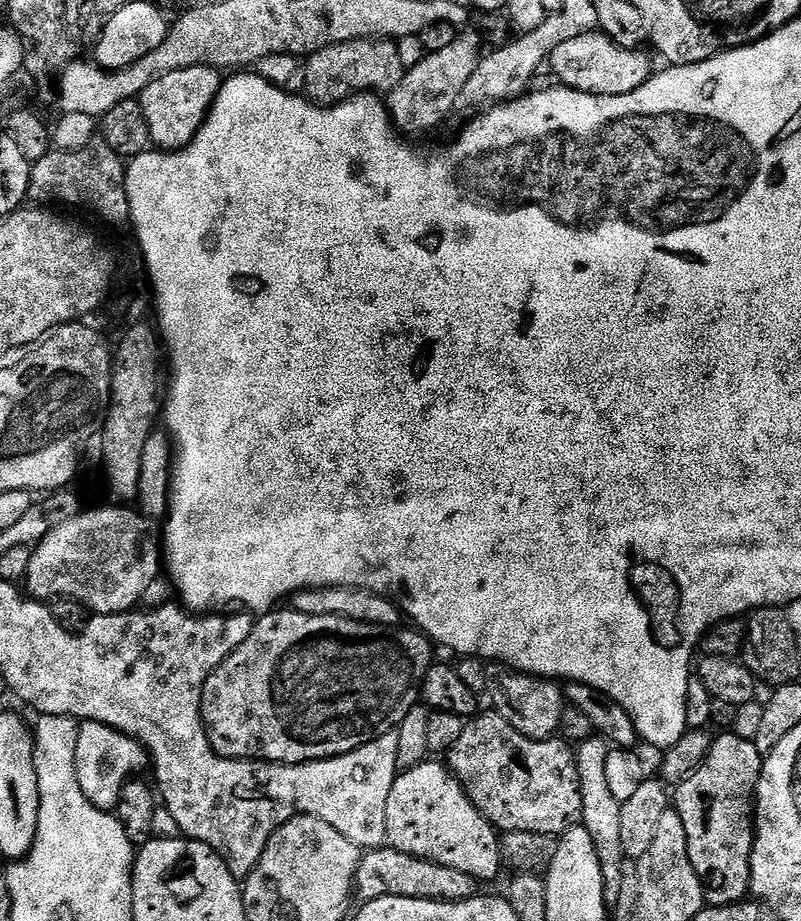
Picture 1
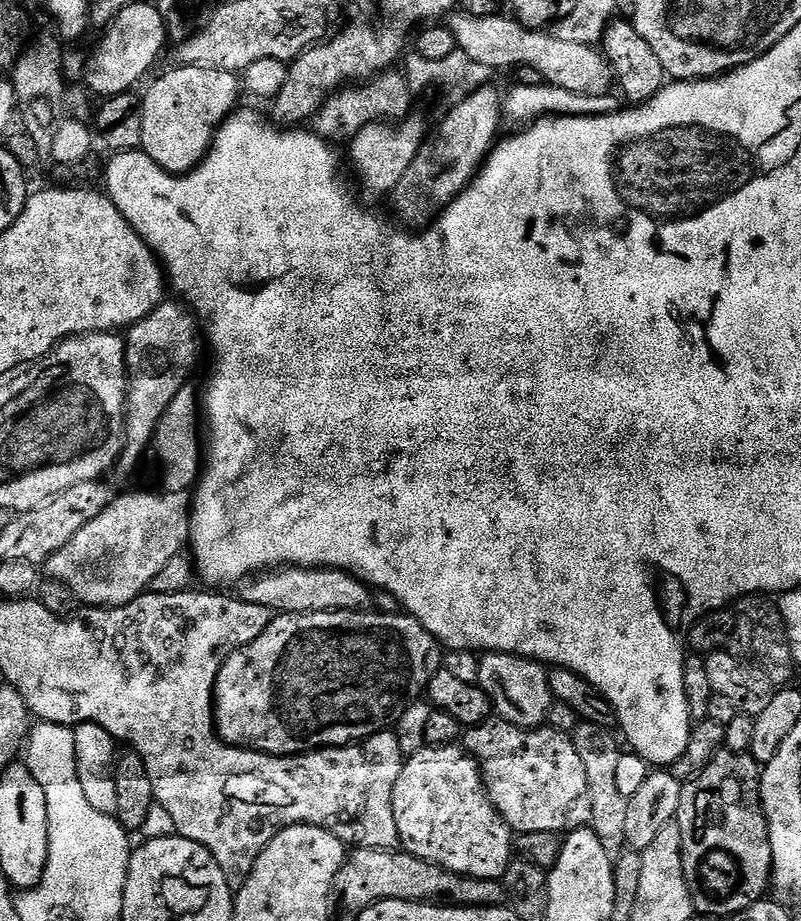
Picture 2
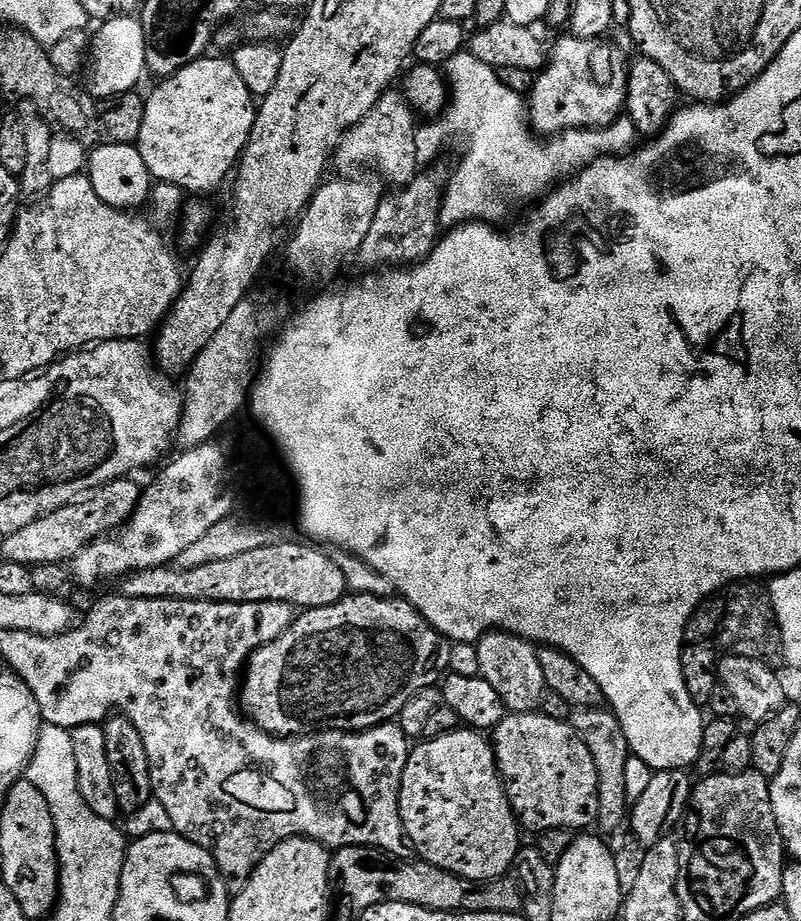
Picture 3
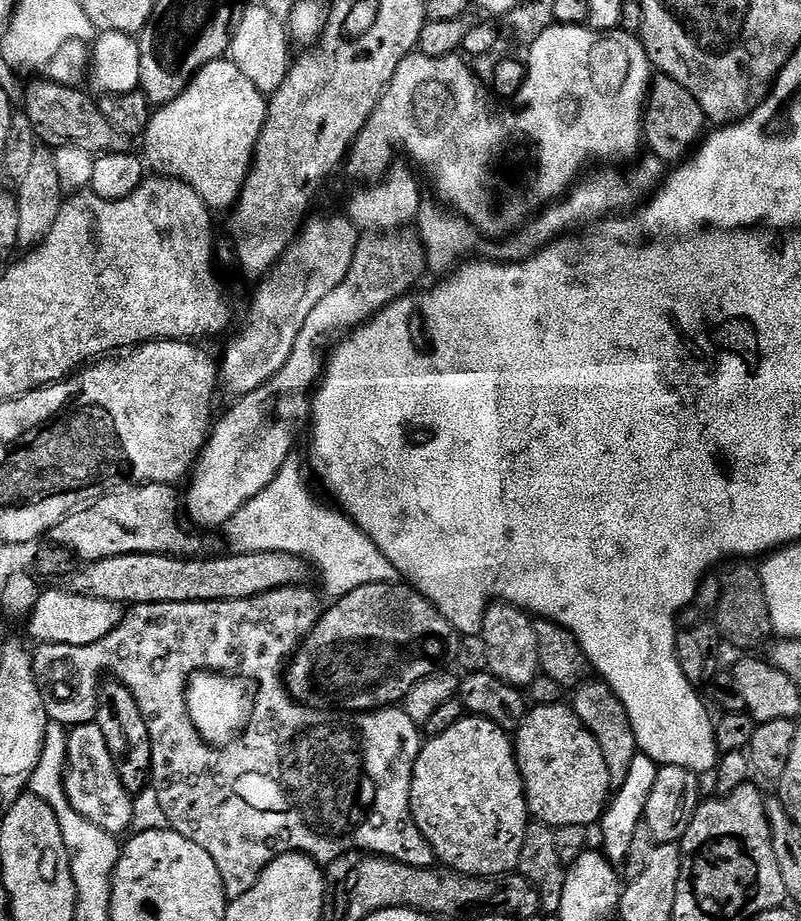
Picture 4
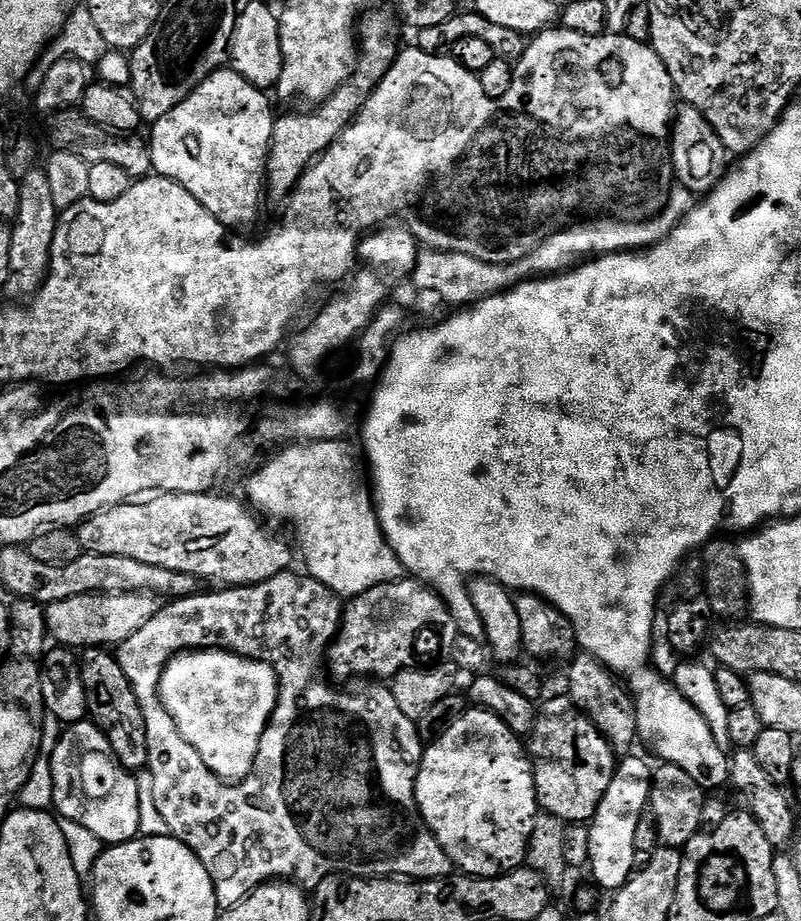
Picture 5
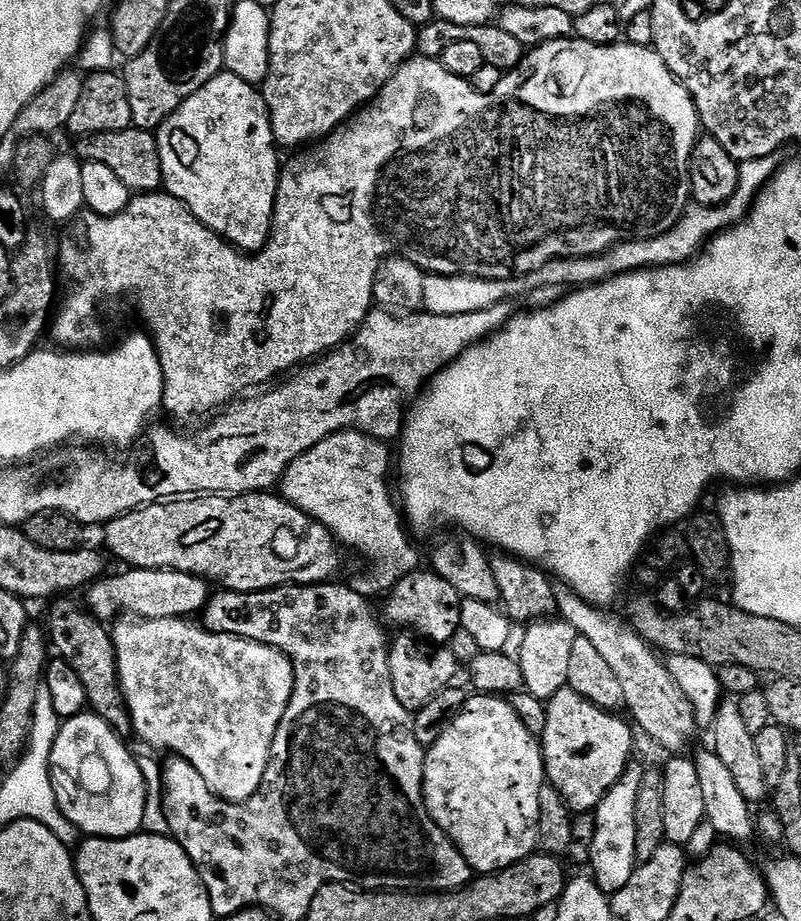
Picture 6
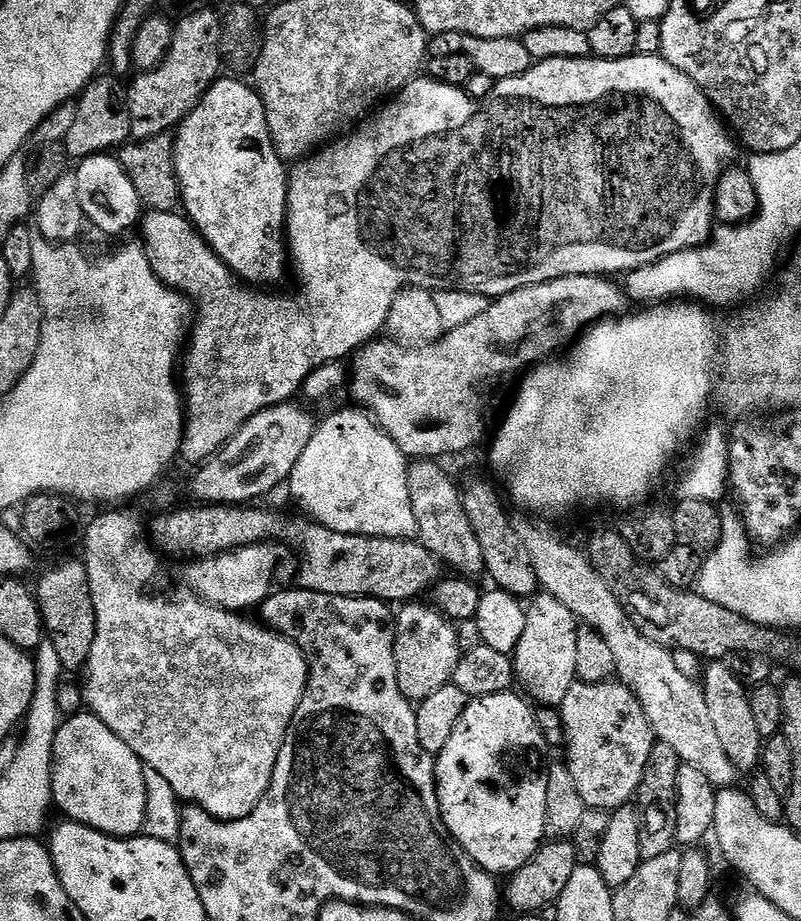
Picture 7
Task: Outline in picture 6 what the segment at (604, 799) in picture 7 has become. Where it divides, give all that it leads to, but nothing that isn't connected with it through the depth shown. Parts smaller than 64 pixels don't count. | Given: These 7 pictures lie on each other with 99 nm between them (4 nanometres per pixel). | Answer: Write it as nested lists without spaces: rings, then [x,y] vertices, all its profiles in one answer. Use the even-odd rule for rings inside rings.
[[[573,688],[558,690],[546,703],[546,734],[542,737],[542,747],[547,783],[558,790],[569,809],[580,814],[591,813],[622,778],[633,759],[633,725],[623,715],[594,706],[594,702],[582,698]]]

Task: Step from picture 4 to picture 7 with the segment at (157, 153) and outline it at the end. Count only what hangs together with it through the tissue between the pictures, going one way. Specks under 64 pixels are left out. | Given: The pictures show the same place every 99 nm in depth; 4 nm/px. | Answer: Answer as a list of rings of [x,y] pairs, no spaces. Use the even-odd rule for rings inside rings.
[[[232,78],[234,80],[217,79],[216,83],[209,88],[208,92],[198,102],[196,107],[188,117],[180,123],[179,128],[174,132],[174,166],[176,167],[176,177],[180,183],[180,198],[183,211],[186,213],[192,225],[196,227],[201,238],[214,250],[214,254],[220,259],[229,270],[240,277],[249,286],[268,286],[264,284],[276,284],[284,276],[284,264],[289,263],[290,253],[286,247],[286,221],[288,219],[288,177],[289,169],[285,161],[280,159],[275,146],[270,138],[270,130],[266,122],[266,110],[262,106],[262,98],[258,95],[255,87],[243,84],[243,79]]]

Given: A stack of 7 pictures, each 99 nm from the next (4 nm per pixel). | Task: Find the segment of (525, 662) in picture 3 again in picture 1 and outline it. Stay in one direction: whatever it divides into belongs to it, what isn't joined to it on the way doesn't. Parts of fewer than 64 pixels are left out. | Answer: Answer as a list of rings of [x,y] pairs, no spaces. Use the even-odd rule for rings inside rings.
[[[492,662],[487,665],[484,692],[490,703],[491,711],[497,712],[518,734],[531,740],[551,740],[557,735],[562,712],[566,707],[563,687],[555,680],[529,676],[507,666]]]

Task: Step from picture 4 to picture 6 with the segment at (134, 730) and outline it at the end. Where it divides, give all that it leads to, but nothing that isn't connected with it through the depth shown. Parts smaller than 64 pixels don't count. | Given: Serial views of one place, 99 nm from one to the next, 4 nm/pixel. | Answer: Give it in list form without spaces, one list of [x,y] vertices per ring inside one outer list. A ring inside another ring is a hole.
[[[60,598],[51,605],[52,625],[46,628],[51,647],[56,647],[55,655],[66,660],[78,674],[82,682],[87,707],[109,724],[122,738],[133,735],[132,719],[124,704],[124,695],[120,689],[120,679],[116,669],[116,650],[112,647],[112,633],[97,620],[83,603],[75,604],[75,599]]]

